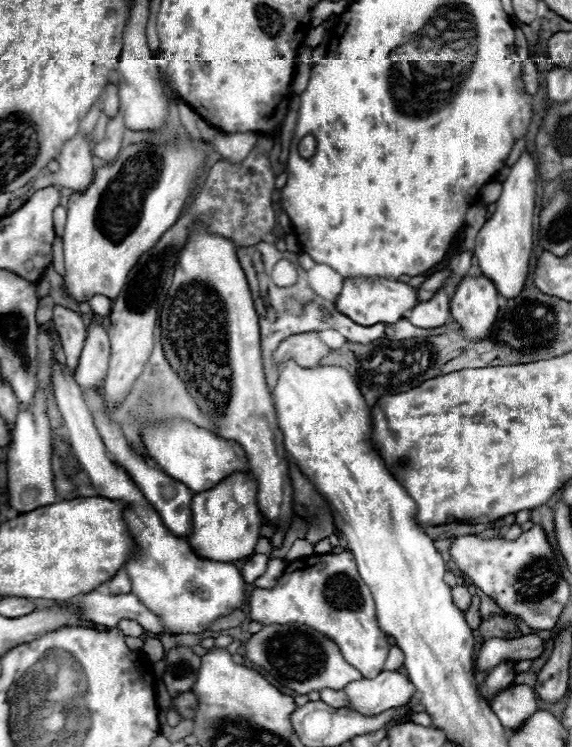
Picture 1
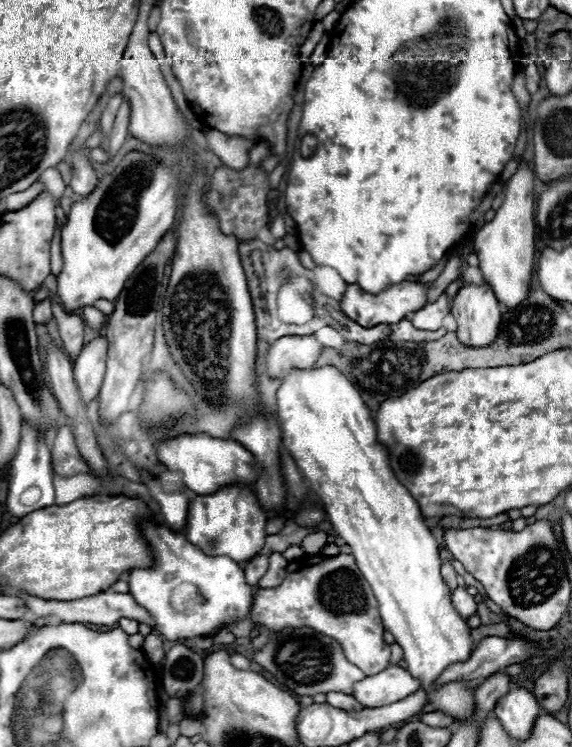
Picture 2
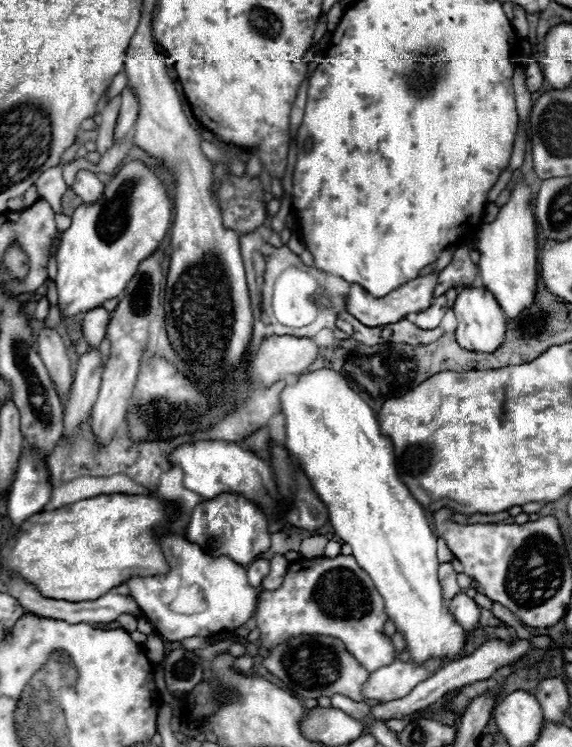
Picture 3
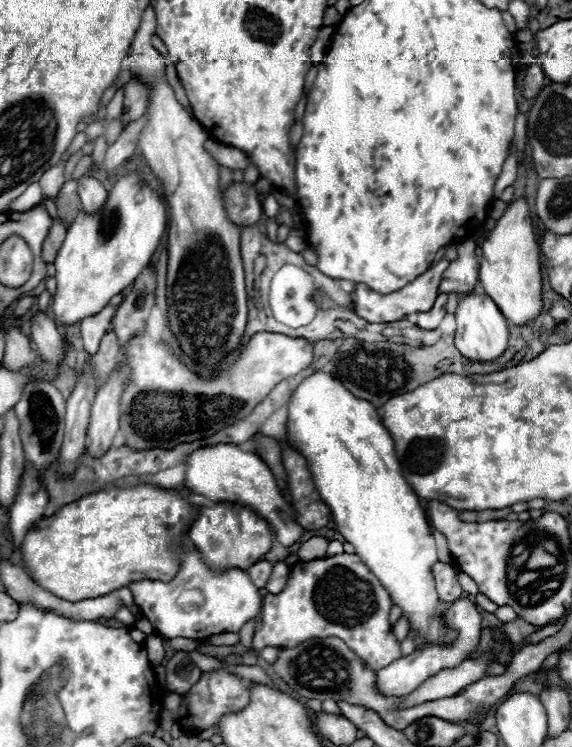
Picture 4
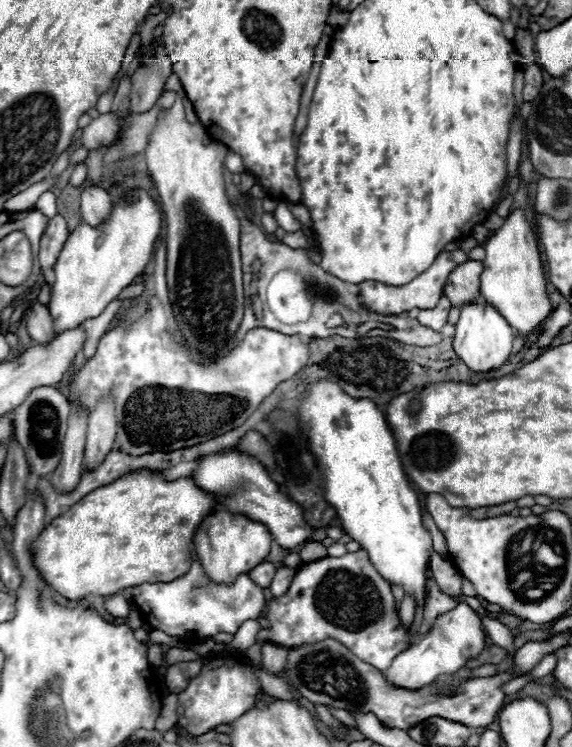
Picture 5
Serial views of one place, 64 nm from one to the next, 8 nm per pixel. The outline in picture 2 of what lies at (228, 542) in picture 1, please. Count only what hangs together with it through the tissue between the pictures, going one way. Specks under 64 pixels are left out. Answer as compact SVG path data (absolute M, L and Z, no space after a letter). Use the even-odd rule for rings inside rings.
M230 484L214 494L196 496L188 510L186 538L206 556L228 556L236 562L250 560L260 552L266 540L266 512L260 508L254 490L240 484Z

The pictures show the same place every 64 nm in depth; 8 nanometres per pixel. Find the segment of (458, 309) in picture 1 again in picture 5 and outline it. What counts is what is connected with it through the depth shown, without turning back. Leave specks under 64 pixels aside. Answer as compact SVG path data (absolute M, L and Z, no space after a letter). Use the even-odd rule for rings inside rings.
M482 300L482 302L464 304L460 308L460 318L456 322L454 350L464 360L464 364L468 364L468 368L476 372L488 372L492 368L498 368L508 360L512 350L512 340L514 340L514 334L510 324L500 316L500 312L496 312L492 304Z

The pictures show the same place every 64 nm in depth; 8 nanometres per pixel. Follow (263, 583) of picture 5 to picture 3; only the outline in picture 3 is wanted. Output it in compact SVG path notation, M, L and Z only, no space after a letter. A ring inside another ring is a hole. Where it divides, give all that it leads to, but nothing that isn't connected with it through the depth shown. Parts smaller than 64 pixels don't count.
M264 558L254 560L254 562L252 562L252 564L248 564L248 568L246 568L248 582L250 582L254 588L258 588L258 586L262 584L264 576L268 574L268 570L270 570L270 562L268 562L268 560L264 560Z

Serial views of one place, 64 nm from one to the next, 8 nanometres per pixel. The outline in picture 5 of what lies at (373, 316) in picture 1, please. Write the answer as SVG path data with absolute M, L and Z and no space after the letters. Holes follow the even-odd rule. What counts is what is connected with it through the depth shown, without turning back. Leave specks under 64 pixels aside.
M442 252L434 264L422 272L420 276L416 276L416 280L400 286L400 288L392 288L392 286L384 286L384 284L372 284L372 282L362 282L360 284L360 302L366 310L382 314L382 316L400 316L402 312L410 312L414 308L418 310L428 310L434 308L442 296L444 284L448 282L448 274L454 270L456 262L452 260L450 252Z

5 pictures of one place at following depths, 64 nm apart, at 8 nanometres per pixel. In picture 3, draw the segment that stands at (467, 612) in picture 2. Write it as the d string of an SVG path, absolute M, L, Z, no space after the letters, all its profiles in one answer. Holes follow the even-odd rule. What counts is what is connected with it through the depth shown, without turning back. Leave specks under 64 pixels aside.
M458 592L452 600L450 600L450 612L454 614L454 618L462 624L462 628L466 630L466 634L470 634L480 620L480 606L466 594L466 592Z

